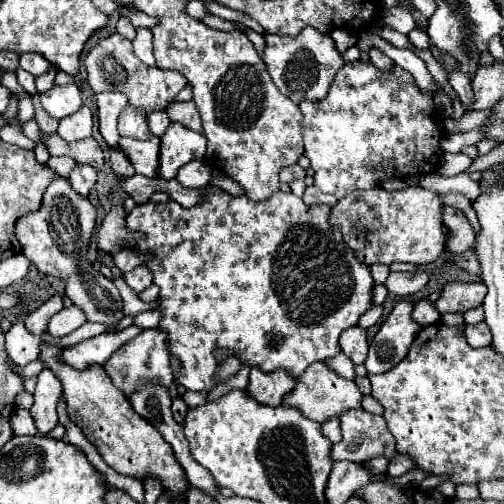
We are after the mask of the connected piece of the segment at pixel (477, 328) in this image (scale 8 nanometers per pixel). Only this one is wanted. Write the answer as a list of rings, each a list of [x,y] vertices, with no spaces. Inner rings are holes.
[[[478,322],[478,324],[466,326],[464,328],[464,334],[466,334],[468,344],[472,344],[476,348],[482,348],[482,346],[490,346],[492,344],[492,334],[490,334],[486,322]]]

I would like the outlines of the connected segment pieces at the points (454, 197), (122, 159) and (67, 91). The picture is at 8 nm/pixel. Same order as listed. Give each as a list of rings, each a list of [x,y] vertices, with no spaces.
[[[451,192],[448,194],[440,194],[440,198],[442,198],[442,202],[444,205],[452,206],[460,209],[464,214],[466,214],[466,218],[472,222],[472,226],[476,226],[476,232],[478,232],[478,218],[476,218],[476,212],[474,212],[474,208],[469,200],[462,194],[458,192]]]
[[[112,146],[110,148],[110,166],[112,166],[112,172],[116,176],[132,176],[134,174],[134,168],[132,168],[132,162],[128,160],[128,156],[124,154],[124,150],[120,146]]]
[[[76,84],[52,86],[44,94],[40,94],[40,102],[50,116],[64,118],[82,108],[82,90]]]

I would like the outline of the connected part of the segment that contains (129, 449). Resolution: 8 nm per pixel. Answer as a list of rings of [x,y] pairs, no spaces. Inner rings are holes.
[[[42,342],[40,344],[40,360],[60,378],[62,382],[62,400],[66,402],[66,410],[68,410],[68,416],[70,420],[84,432],[84,436],[96,446],[96,450],[100,452],[100,456],[104,458],[104,462],[108,466],[112,466],[116,472],[128,476],[136,476],[136,478],[144,478],[146,474],[156,474],[162,484],[166,486],[164,490],[170,490],[172,492],[172,498],[180,498],[184,496],[186,488],[188,488],[188,480],[186,480],[186,474],[184,470],[178,466],[174,454],[172,454],[172,446],[168,446],[168,442],[164,442],[164,438],[160,436],[160,432],[148,422],[144,420],[140,414],[136,414],[130,406],[130,400],[124,396],[124,392],[120,392],[114,382],[108,378],[106,370],[102,364],[90,364],[86,370],[76,370],[74,366],[62,362],[60,354],[62,354],[62,346],[56,346],[56,344],[50,344],[50,342]]]

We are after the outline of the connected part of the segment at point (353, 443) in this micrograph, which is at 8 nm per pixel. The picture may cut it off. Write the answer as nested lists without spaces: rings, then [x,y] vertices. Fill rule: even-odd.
[[[350,410],[340,416],[342,422],[342,442],[334,444],[332,460],[352,460],[366,462],[376,456],[386,456],[394,460],[396,442],[388,432],[382,416],[374,416],[366,410]]]

